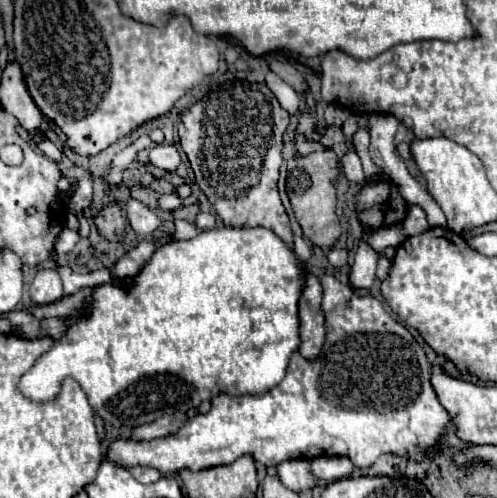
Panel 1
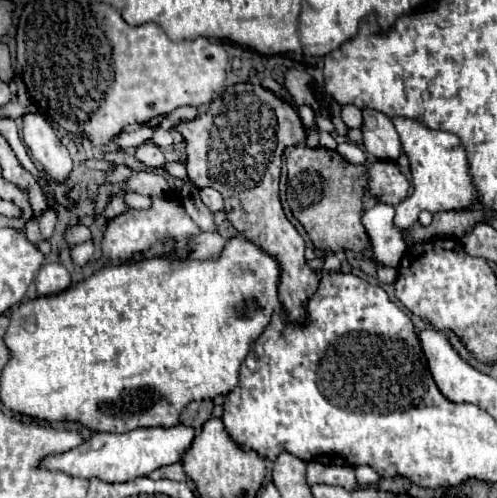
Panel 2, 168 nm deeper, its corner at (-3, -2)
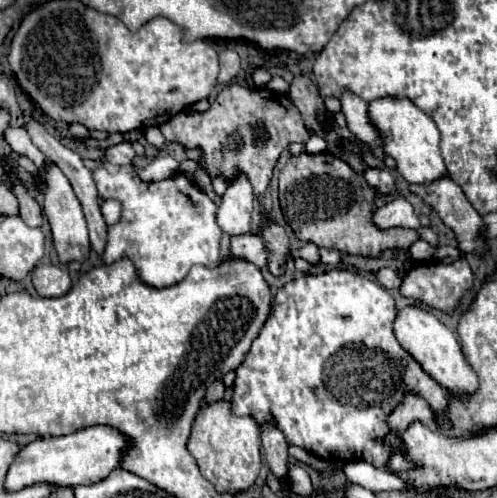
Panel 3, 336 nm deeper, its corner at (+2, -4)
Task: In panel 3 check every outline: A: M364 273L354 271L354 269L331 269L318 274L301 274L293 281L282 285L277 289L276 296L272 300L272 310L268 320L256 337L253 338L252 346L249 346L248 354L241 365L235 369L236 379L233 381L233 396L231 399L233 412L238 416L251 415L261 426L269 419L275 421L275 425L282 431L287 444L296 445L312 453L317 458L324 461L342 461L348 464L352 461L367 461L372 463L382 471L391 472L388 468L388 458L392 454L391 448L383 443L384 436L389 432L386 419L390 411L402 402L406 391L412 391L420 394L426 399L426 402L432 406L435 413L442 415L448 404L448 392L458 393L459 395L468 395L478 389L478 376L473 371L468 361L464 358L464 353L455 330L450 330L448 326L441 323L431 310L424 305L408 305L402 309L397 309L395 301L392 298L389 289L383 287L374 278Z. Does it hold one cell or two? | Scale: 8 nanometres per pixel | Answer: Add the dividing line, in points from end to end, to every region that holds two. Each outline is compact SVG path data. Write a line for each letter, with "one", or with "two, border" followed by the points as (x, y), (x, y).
A: two, border (398, 309), (392, 322), (393, 335), (399, 344), (447, 390)

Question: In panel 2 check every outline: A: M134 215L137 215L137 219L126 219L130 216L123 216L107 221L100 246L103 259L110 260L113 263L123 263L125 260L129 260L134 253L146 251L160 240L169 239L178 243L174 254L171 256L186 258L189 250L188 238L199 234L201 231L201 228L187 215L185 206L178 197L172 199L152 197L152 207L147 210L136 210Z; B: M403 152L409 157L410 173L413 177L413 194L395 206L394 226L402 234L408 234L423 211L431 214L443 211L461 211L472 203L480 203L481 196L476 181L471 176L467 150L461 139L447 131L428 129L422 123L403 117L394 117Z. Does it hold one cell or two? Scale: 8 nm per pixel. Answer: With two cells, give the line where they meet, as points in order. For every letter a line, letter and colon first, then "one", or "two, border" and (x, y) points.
A: one
B: one

